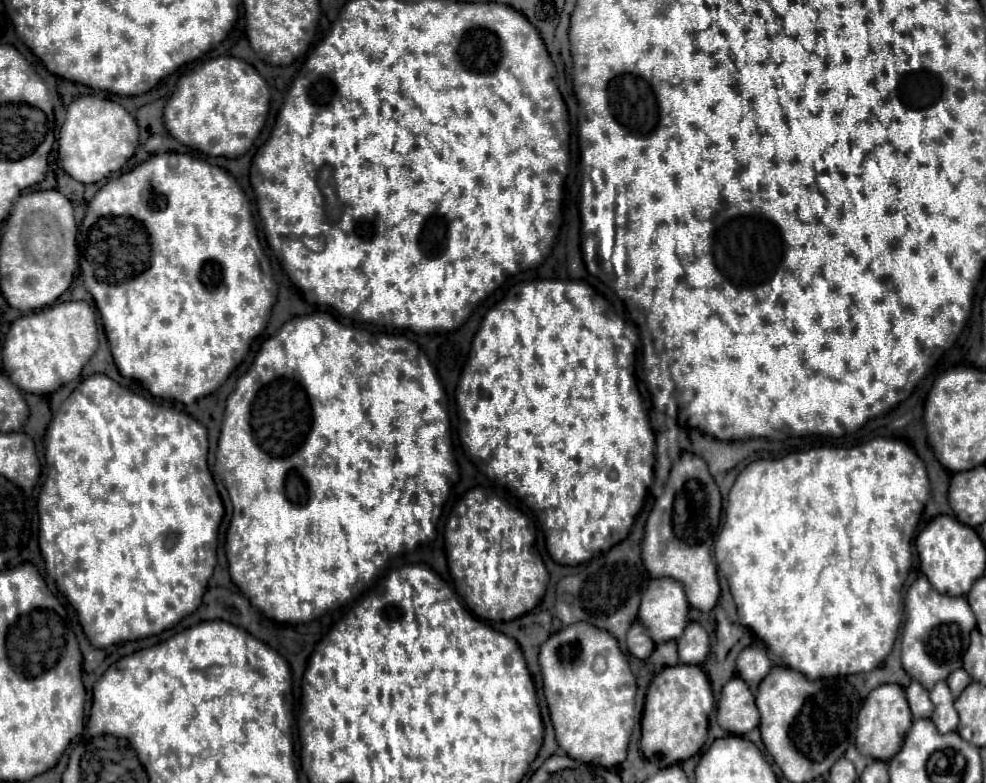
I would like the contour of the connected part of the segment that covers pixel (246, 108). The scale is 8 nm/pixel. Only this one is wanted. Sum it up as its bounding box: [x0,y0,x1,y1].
[164,56,270,158]

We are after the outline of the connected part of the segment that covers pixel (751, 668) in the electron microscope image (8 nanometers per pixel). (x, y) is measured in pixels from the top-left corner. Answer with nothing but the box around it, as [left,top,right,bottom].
[736,646,772,692]

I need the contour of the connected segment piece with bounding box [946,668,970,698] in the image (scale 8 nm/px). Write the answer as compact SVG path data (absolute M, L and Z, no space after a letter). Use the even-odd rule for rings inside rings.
M958 668L958 670L954 670L954 674L950 674L950 678L946 680L946 684L950 686L950 692L954 694L954 698L970 684L970 676L966 674L966 670L962 670L962 668Z

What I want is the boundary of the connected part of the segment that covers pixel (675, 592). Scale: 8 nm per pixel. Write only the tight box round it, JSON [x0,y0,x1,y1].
[638,578,688,644]

